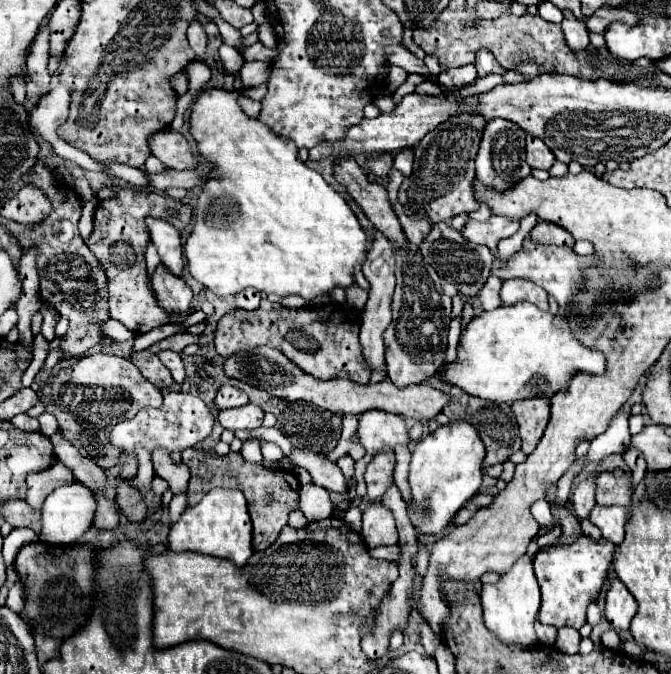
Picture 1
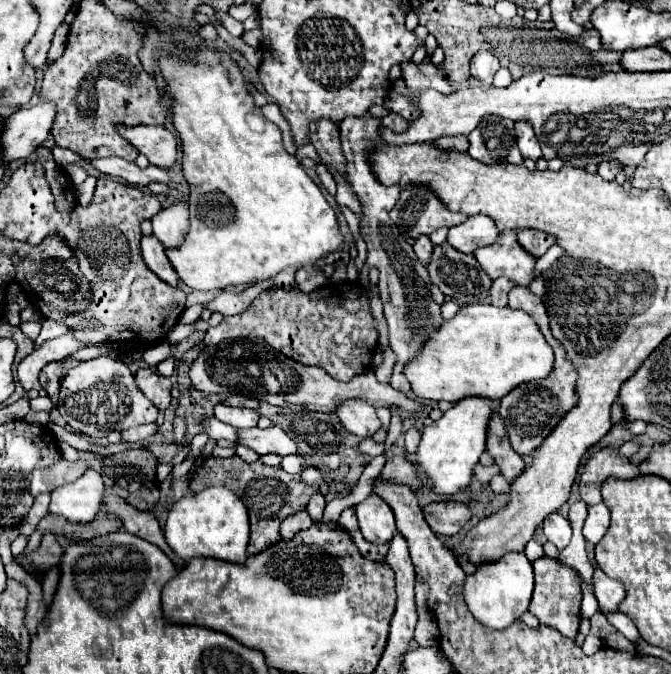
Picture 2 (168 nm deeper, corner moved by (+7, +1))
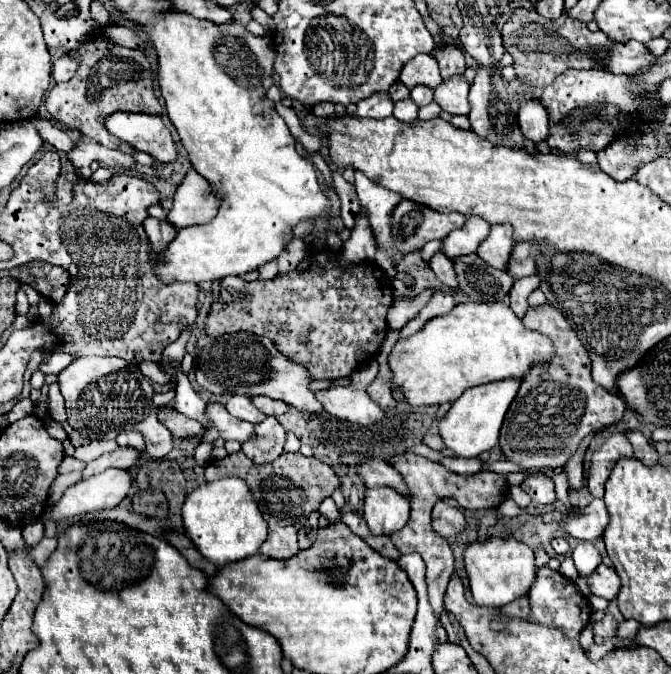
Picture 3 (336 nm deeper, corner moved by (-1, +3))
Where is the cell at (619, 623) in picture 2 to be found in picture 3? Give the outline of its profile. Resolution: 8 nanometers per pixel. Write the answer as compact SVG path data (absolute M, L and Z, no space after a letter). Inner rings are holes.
M580 541L580 543L574 547L572 559L574 559L576 567L578 567L580 577L584 577L584 579L602 563L600 551L598 551L592 543L588 543L588 541Z

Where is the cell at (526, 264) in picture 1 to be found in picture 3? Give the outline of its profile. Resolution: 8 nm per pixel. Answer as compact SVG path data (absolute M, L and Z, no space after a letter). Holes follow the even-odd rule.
M500 223L500 225L492 225L490 227L490 235L480 243L476 253L486 263L490 263L492 267L506 269L512 245L514 245L514 241L512 241L512 227L508 223Z

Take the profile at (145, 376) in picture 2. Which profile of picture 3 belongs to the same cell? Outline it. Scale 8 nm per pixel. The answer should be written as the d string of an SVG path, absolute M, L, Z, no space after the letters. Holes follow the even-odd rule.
M158 409L158 419L166 423L168 431L176 437L176 439L190 439L190 437L202 437L206 433L204 425L188 419L180 413L174 413L172 409Z

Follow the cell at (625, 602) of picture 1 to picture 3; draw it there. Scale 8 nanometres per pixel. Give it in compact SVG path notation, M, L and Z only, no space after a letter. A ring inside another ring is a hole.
M600 565L590 577L590 591L598 597L604 597L608 601L616 599L618 591L620 591L620 577L616 575L616 571L612 567L606 567L606 565Z

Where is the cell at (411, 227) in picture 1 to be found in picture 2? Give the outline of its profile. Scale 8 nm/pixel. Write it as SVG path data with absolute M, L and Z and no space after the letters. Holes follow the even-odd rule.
M428 235L416 237L416 241L414 241L414 253L416 253L416 257L418 257L424 265L428 263L428 259L430 259L430 255L432 255L432 241L428 239Z

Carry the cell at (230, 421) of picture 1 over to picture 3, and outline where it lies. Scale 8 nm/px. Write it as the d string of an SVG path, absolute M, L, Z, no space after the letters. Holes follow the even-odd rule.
M232 395L232 399L226 403L226 409L230 415L242 419L242 421L248 421L248 423L262 423L266 419L266 415L256 409L252 403L252 399L246 397L246 395Z

